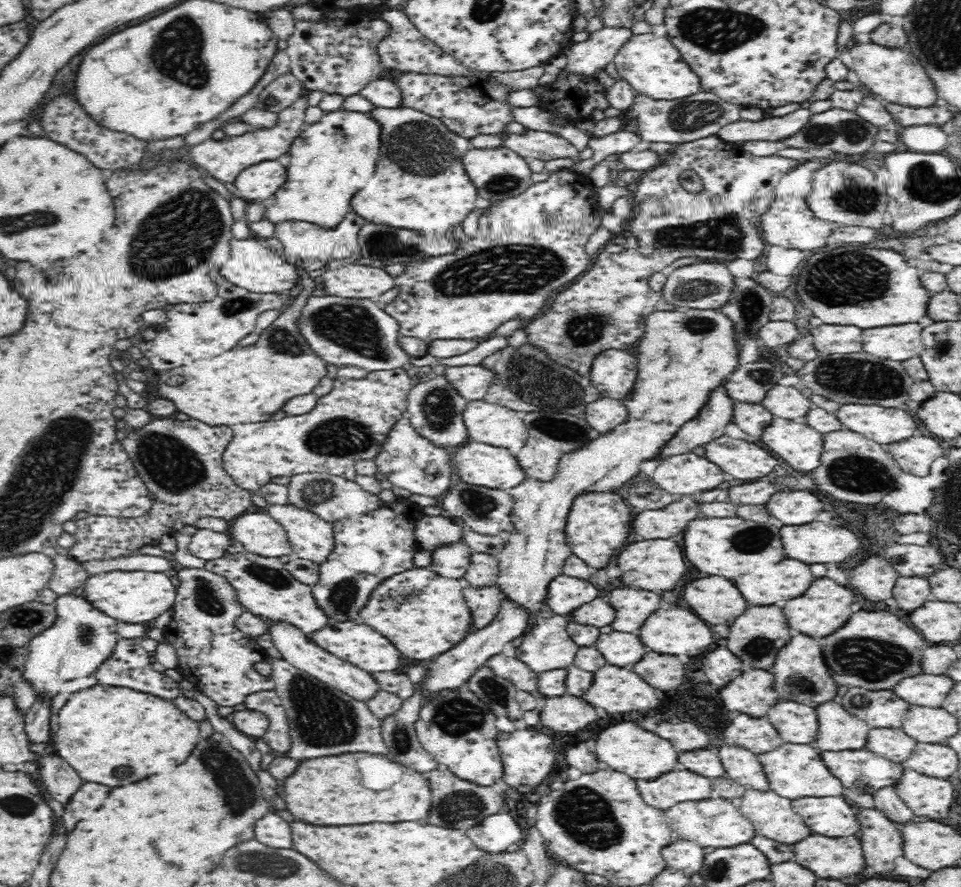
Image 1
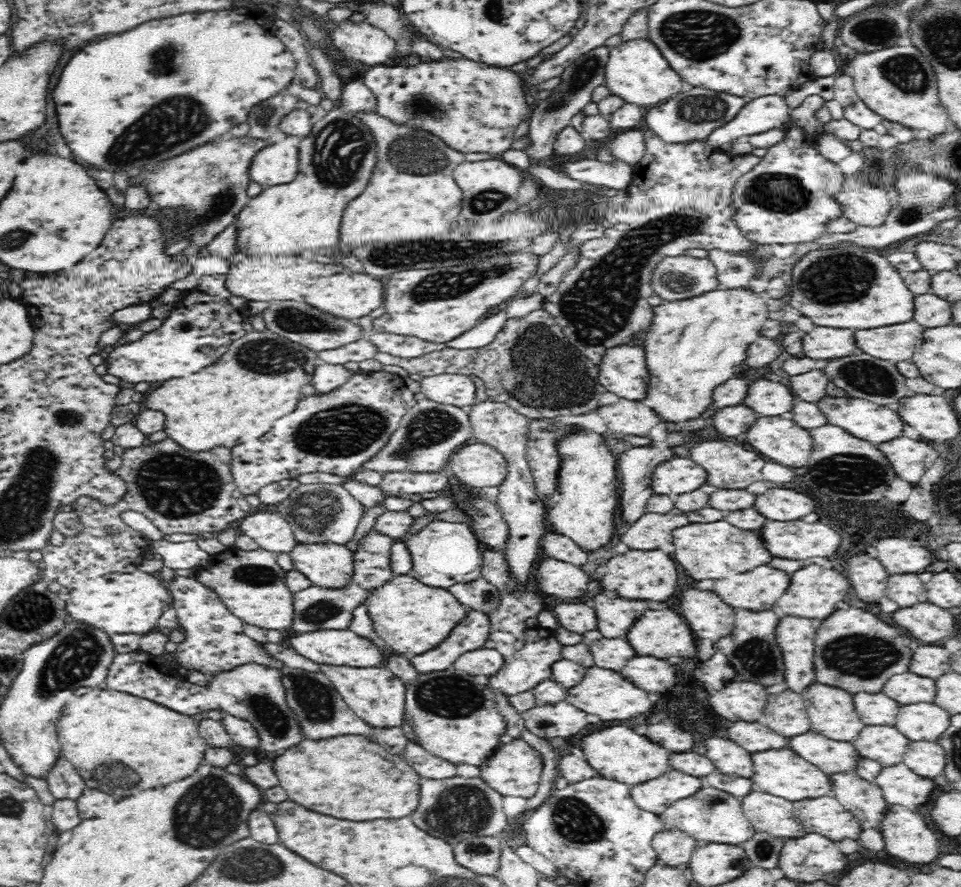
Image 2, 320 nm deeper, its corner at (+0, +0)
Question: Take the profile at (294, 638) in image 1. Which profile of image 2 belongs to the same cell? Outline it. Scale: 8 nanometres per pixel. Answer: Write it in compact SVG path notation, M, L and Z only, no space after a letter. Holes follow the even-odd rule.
M320 663L319 671L342 695L346 704L366 723L375 726L401 726L405 720L405 683L386 667L355 667Z

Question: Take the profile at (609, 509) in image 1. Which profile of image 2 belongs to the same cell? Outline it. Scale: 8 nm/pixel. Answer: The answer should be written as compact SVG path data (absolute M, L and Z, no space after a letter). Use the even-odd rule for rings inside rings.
M584 427L560 440L558 451L561 458L558 488L544 498L550 531L570 538L586 553L598 552L608 546L616 534L618 486L621 486L616 459L602 435Z

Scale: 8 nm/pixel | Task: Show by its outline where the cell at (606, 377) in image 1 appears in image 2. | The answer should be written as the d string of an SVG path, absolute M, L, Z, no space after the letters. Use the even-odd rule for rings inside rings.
M616 346L602 355L598 380L603 388L629 401L642 400L648 378L644 350L638 346Z

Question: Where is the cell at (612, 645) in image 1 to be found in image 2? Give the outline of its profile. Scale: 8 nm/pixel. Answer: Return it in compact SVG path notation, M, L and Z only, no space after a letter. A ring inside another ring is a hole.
M600 638L588 644L590 650L594 652L596 666L608 668L608 670L622 670L626 662L636 656L632 646L624 638Z

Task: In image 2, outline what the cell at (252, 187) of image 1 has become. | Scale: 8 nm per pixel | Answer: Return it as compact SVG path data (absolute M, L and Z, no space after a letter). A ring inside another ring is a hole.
M288 138L288 140L280 142L280 144L272 143L259 150L251 162L252 164L248 172L249 179L254 184L258 184L258 186L263 186L264 188L292 182L294 176L296 176L296 172L298 172L299 162L298 146L292 144L294 140L298 140L298 138Z

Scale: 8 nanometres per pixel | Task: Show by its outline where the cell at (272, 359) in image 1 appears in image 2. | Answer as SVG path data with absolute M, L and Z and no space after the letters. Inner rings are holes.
M271 330L252 331L232 342L230 350L212 366L188 378L172 378L162 383L144 400L148 409L160 410L166 415L164 431L167 436L188 450L203 451L213 446L230 448L238 443L251 441L266 434L273 424L294 412L302 397L302 386L311 384L319 363L319 355L304 345L292 342Z

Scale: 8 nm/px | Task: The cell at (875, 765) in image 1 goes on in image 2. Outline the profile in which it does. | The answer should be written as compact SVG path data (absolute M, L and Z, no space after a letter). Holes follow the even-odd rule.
M812 730L802 736L790 737L789 748L829 776L856 773L858 762L863 758L852 742L830 740Z

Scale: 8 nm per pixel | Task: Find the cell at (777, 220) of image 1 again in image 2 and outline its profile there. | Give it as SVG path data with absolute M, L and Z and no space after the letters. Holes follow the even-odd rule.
M789 123L788 136L784 142L776 146L770 146L755 168L742 176L734 185L732 198L738 212L734 221L744 231L746 238L755 244L802 244L802 242L814 242L826 232L826 224L830 220L836 220L843 216L843 210L833 199L833 194L840 191L842 184L842 169L836 170L836 163L826 160L820 156L812 143L816 136Z

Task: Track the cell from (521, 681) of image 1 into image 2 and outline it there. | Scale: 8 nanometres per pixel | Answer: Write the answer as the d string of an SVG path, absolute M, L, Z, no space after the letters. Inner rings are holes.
M480 648L466 652L456 659L452 666L464 671L469 676L486 675L494 676L504 666L504 656L492 648Z

